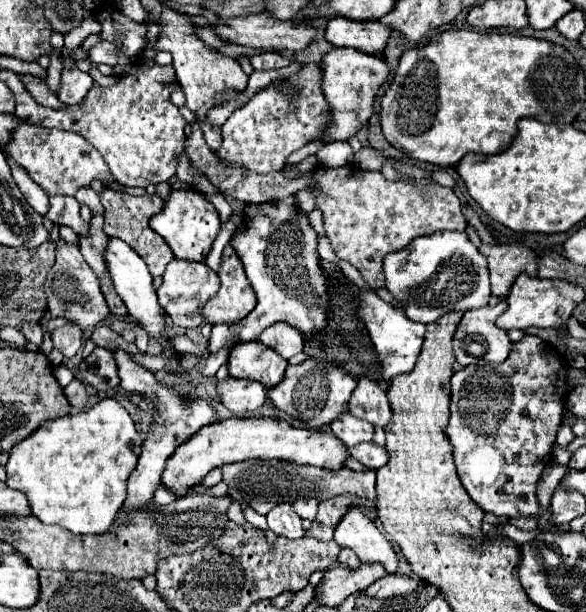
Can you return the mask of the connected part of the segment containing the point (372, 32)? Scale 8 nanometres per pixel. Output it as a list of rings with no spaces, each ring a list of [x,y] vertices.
[[[335,17],[327,23],[325,39],[335,47],[355,47],[359,51],[381,55],[391,29],[379,21],[353,21],[345,17]]]

